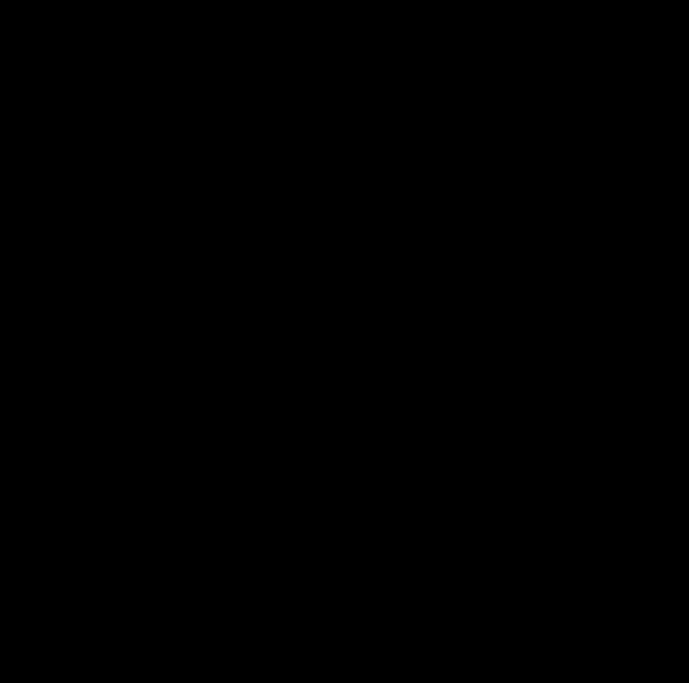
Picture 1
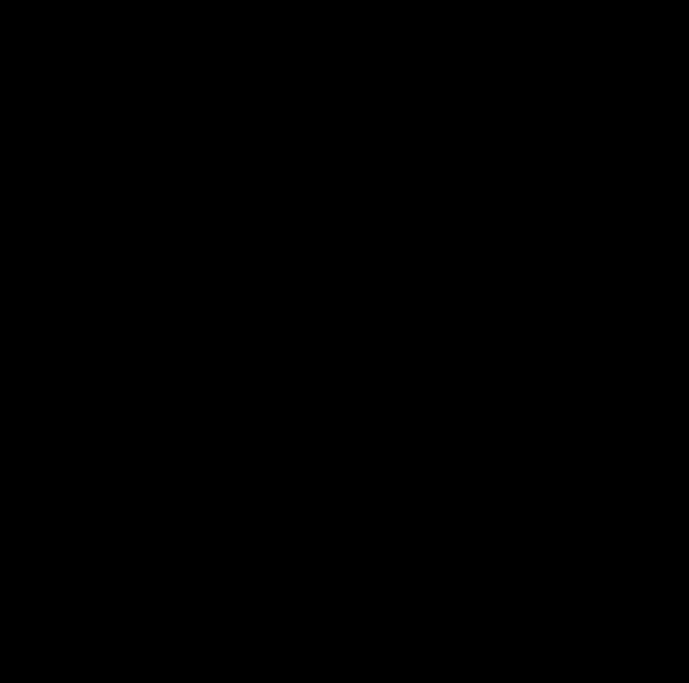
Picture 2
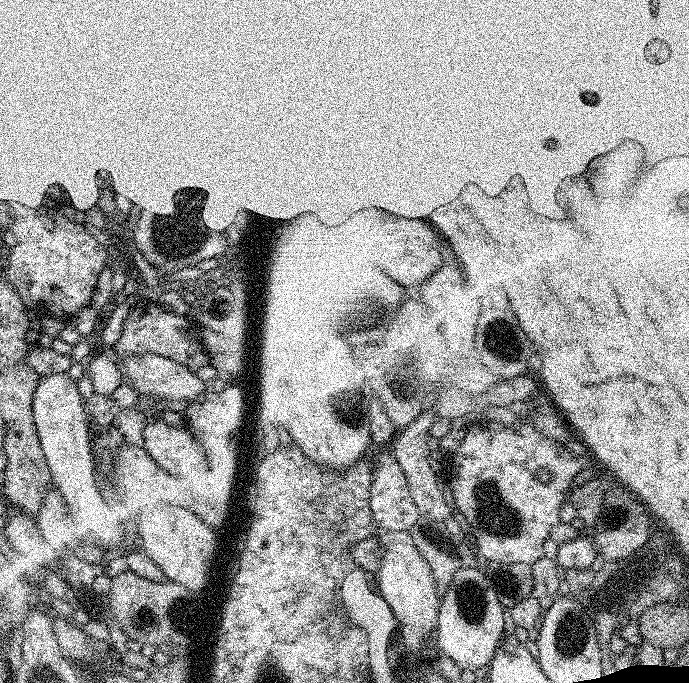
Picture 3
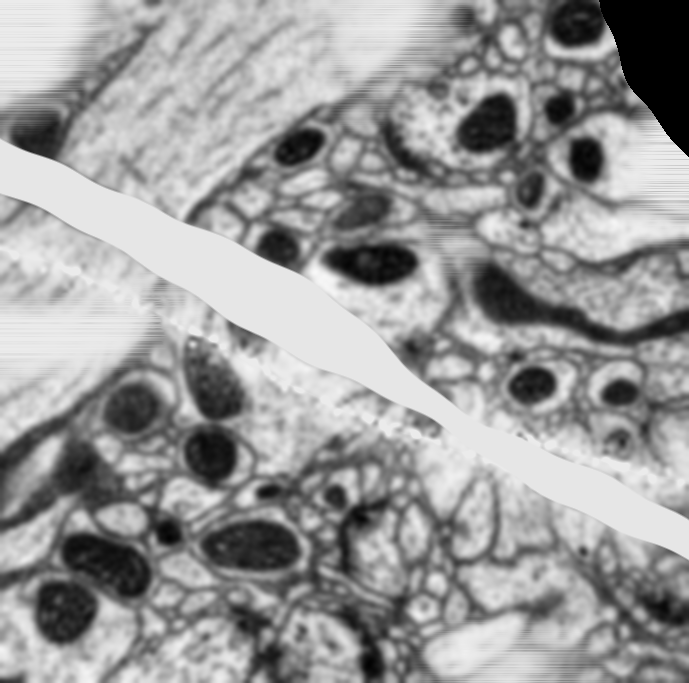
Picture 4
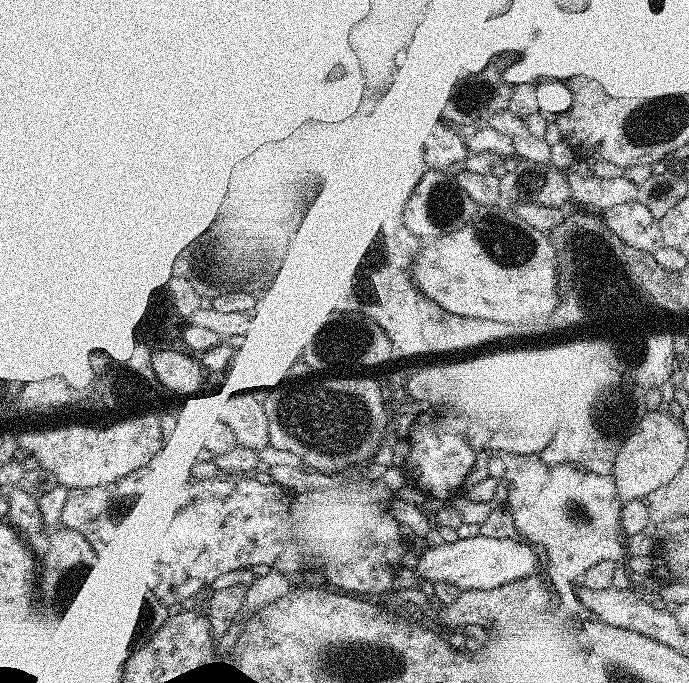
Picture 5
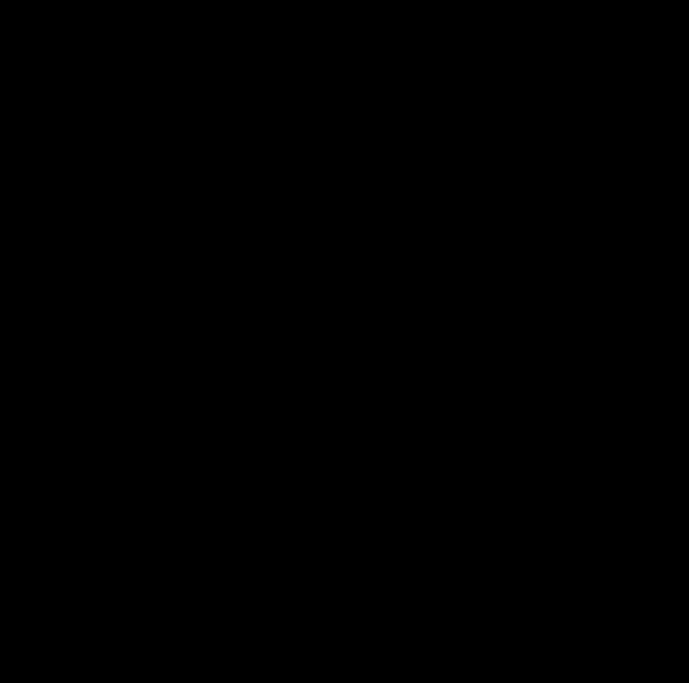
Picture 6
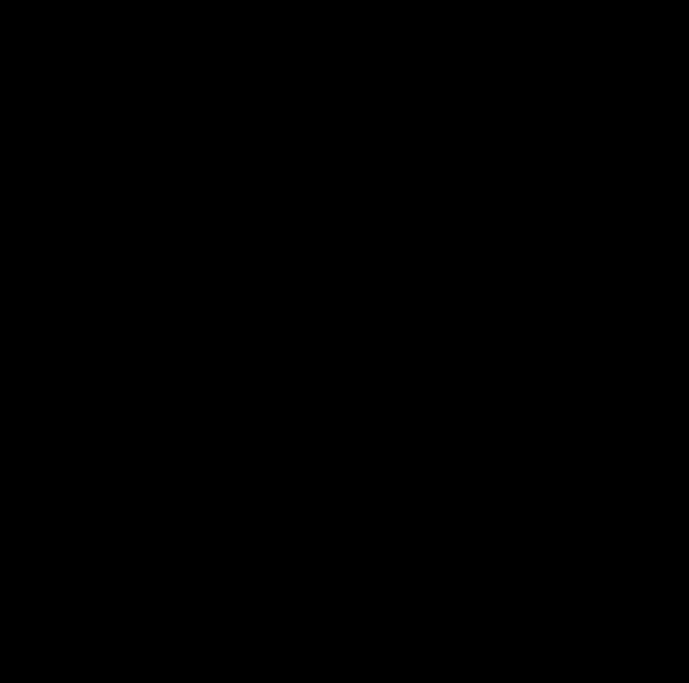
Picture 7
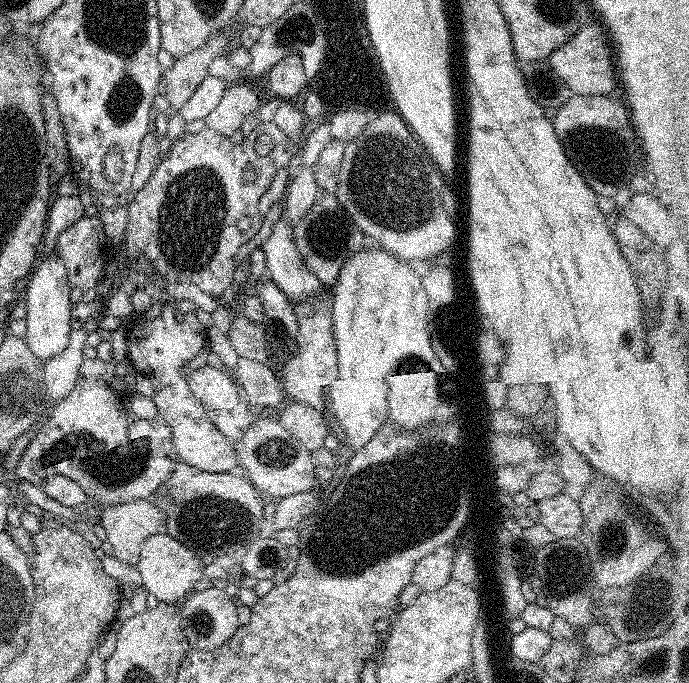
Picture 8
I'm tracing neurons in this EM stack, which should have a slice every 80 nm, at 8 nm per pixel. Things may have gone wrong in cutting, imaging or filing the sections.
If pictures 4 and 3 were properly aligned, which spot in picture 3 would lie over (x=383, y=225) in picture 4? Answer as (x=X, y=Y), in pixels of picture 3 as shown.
(x=388, y=396)

